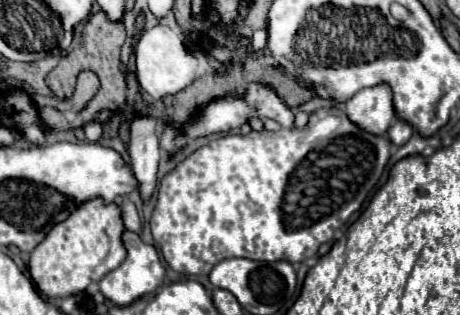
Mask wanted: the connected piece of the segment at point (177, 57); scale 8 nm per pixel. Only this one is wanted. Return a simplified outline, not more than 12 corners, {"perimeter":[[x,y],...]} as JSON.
{"perimeter":[[160,24],[136,46],[136,78],[154,100],[196,80],[184,34]]}

